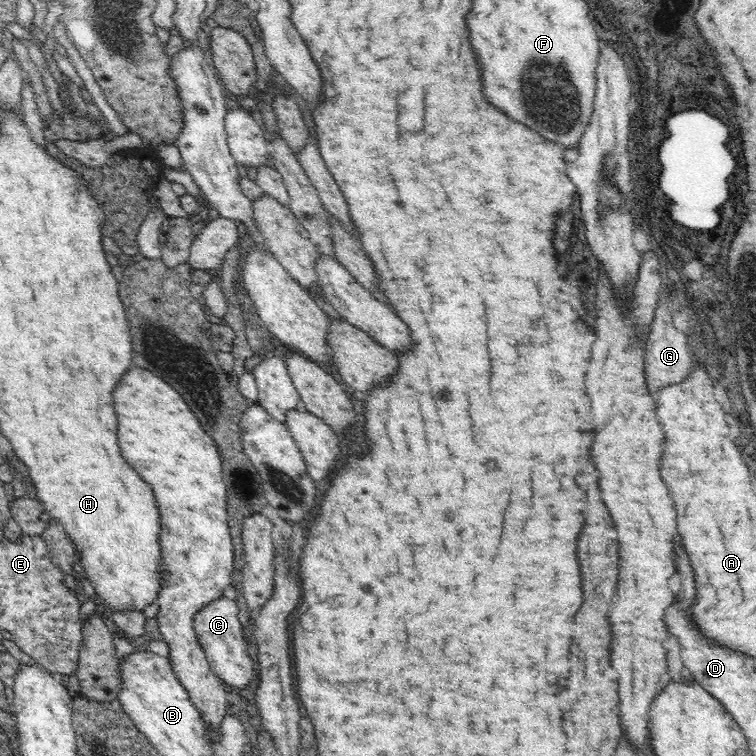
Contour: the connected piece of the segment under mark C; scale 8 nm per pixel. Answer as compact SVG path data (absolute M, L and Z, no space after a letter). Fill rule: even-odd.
M225 596L208 602L195 614L194 625L200 646L204 647L209 665L217 677L232 686L245 686L254 678L254 664L248 655L249 644L244 637L244 628L239 619L240 606L238 601Z

